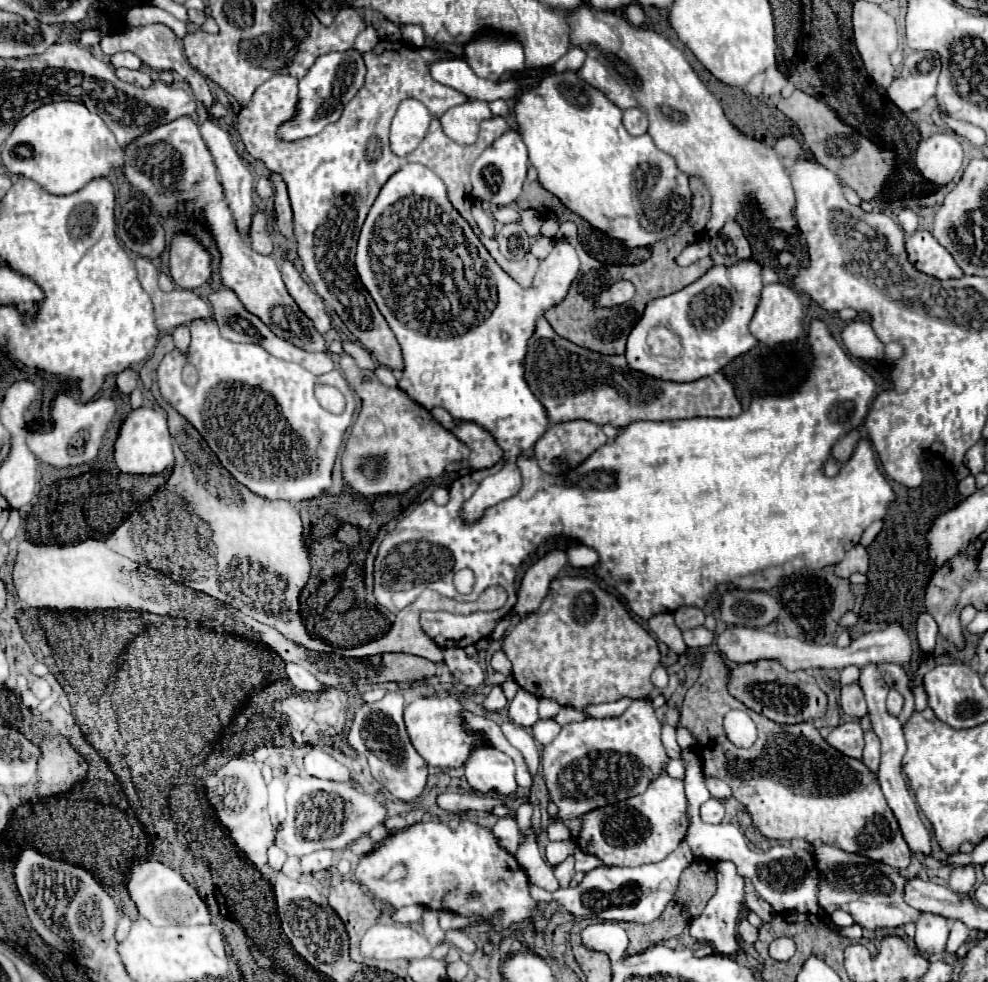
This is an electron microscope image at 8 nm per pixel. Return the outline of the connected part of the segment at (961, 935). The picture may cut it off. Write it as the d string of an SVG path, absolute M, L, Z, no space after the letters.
M951 919L949 921L949 929L951 929L951 933L949 933L949 941L947 941L947 949L945 951L947 953L955 953L959 949L959 945L969 937L971 929L959 919Z

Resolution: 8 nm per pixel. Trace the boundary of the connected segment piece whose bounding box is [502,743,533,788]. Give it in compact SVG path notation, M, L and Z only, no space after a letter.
M510 743L509 745L505 745L505 751L502 752L508 753L508 755L511 756L511 758L515 763L516 782L518 783L518 786L521 786L523 788L531 788L533 778L531 777L530 773L527 771L527 766L521 753L513 746L511 746Z

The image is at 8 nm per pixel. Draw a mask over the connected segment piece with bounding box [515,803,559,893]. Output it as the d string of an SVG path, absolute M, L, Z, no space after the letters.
M523 803L517 809L517 817L515 817L515 821L517 821L519 829L521 829L521 835L523 835L523 843L519 845L515 857L517 857L519 865L523 867L523 871L527 873L527 877L529 877L529 881L533 885L553 893L553 891L559 889L559 881L551 875L551 865L539 853L531 817L533 817L533 805L531 803Z

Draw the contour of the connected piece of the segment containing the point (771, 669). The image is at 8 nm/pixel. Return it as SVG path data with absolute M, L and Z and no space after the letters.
M761 659L729 667L727 679L729 693L745 707L763 713L767 719L783 725L815 721L827 711L827 695L819 689L817 681L807 671L787 671L773 659Z

